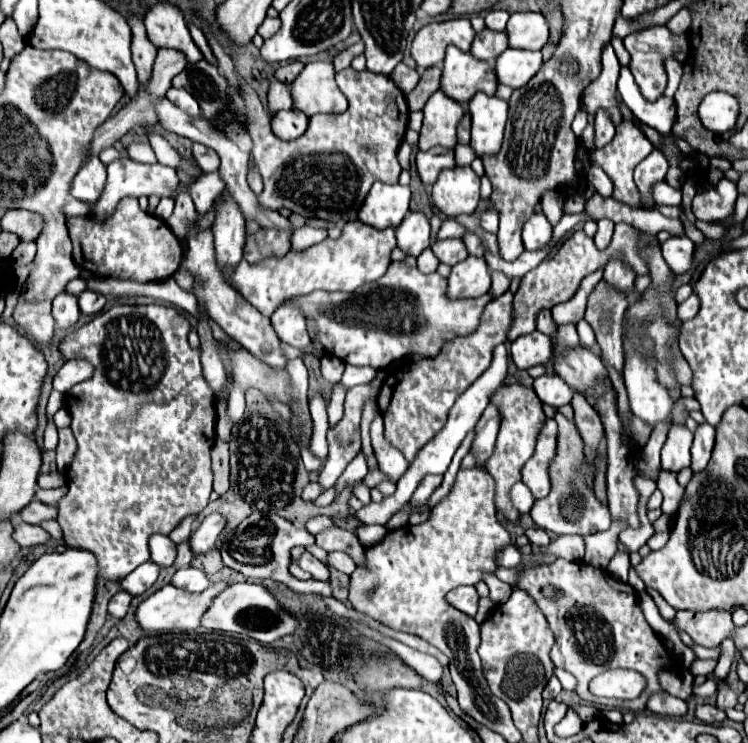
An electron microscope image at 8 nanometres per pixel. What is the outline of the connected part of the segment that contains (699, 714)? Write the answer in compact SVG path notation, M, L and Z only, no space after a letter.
M698 704L694 714L700 722L712 724L712 726L720 726L726 720L726 714L722 710L718 710L716 706L712 706L712 704Z

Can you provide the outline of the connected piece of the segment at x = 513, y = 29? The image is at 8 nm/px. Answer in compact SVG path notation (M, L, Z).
M514 12L510 14L506 34L510 48L540 50L546 44L548 28L540 12Z

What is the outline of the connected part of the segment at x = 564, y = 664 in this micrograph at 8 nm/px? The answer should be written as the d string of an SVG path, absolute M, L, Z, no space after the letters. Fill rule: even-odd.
M558 558L554 564L548 566L534 566L528 570L522 570L518 576L518 584L514 588L526 590L538 608L544 612L550 630L554 632L554 646L550 650L550 658L556 668L564 668L570 672L578 686L576 694L590 702L590 704L602 704L608 708L618 708L622 712L642 712L646 708L646 700L650 694L660 692L658 684L658 670L676 666L678 660L674 660L672 652L664 646L660 648L660 638L654 634L650 624L644 620L644 614L638 604L636 590L610 576L606 570L592 568L584 562L568 562ZM544 586L560 588L560 596L556 600L548 600L542 594ZM606 668L630 668L640 672L646 678L646 688L636 700L612 700L612 698L596 698L590 694L588 684L596 674L602 674Z

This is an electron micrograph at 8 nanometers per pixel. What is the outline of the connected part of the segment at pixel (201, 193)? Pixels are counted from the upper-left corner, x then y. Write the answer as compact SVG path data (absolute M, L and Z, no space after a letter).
M214 172L214 174L202 174L194 184L190 186L180 186L180 190L186 190L192 200L194 200L194 205L197 213L199 215L204 215L206 212L212 208L214 204L214 198L224 192L224 182L220 182L222 178Z

